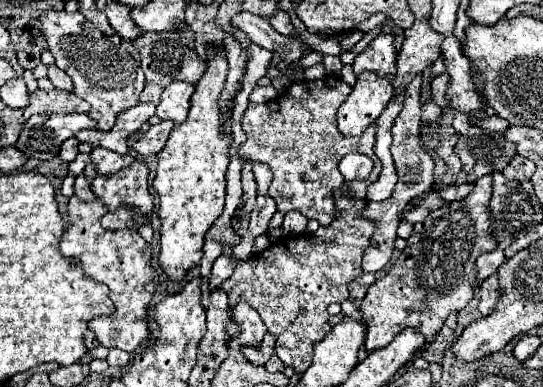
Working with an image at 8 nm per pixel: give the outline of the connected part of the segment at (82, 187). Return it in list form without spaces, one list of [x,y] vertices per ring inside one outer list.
[[[79,174],[79,176],[75,178],[75,196],[81,198],[81,200],[85,200],[85,202],[95,200],[95,196],[93,196],[93,192],[91,192],[91,188],[89,188],[89,182],[85,180],[83,174]]]

